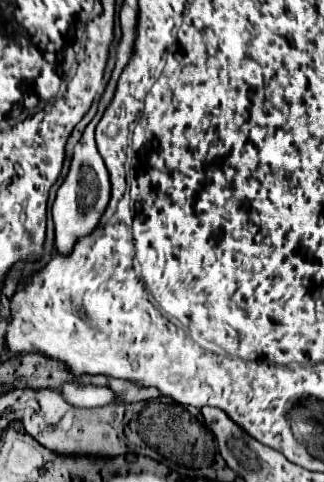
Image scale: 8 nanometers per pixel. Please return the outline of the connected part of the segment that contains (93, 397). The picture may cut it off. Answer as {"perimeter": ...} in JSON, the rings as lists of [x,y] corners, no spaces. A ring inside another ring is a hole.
{"perimeter":[[[65,383],[61,395],[75,407],[101,407],[115,401],[115,393],[107,387],[79,387],[75,383]]]}

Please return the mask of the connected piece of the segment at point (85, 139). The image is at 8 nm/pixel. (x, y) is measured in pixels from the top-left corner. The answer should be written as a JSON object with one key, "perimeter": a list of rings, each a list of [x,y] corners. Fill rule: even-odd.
{"perimeter":[[[95,121],[89,123],[83,131],[81,141],[75,145],[71,167],[67,177],[63,179],[63,185],[57,189],[57,197],[53,201],[53,223],[55,223],[55,245],[61,255],[69,255],[79,235],[89,235],[97,225],[99,219],[109,203],[111,183],[109,173],[105,169],[105,163],[97,151],[95,145]]]}

